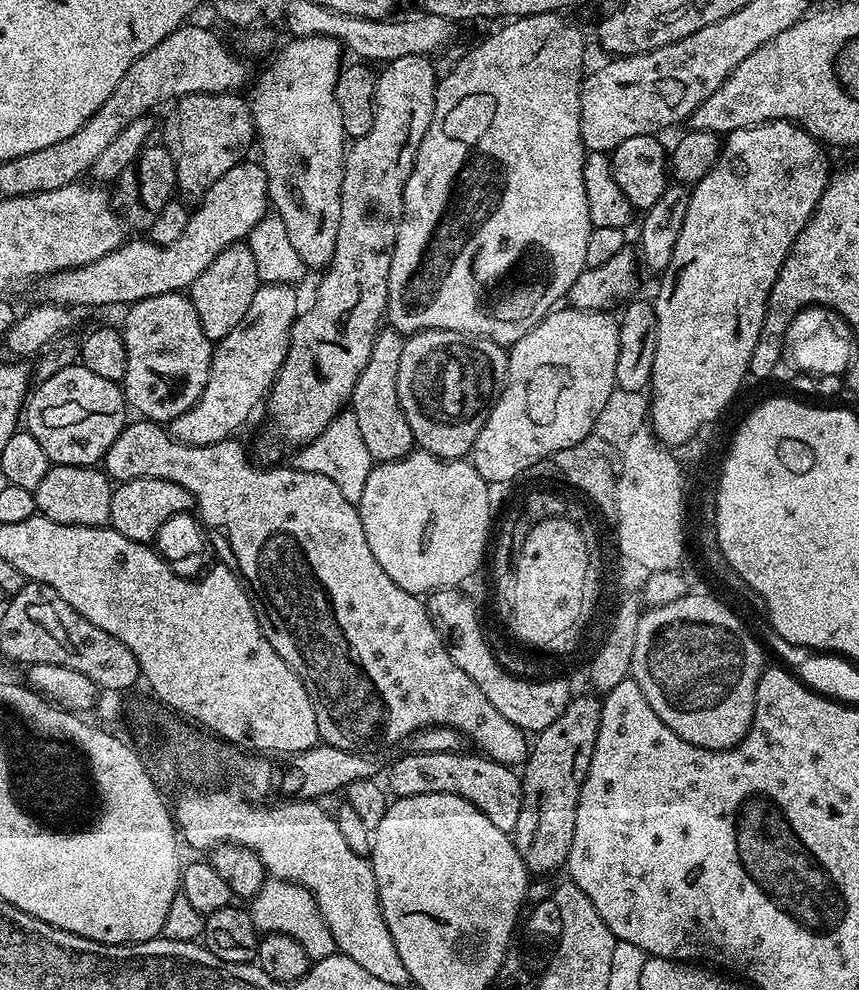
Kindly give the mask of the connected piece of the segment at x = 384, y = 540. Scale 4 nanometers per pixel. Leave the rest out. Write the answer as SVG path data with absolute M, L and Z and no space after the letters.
M413 450L400 460L385 460L377 463L372 469L370 478L366 478L366 486L362 489L362 498L358 507L362 518L362 530L366 530L366 542L370 542L370 550L373 552L374 558L378 558L378 566L382 566L382 570L386 570L386 574L390 574L390 579L407 592L427 594L436 591L437 588L455 588L463 585L473 574L476 559L484 560L490 548L490 533L493 531L494 521L487 497L487 488L488 484L482 478L482 474L478 474L478 470L474 470L472 463L464 458L443 460L429 452Z

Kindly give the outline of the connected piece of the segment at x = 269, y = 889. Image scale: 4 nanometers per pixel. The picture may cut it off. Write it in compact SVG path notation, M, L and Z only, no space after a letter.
M275 878L265 879L262 890L258 890L258 894L250 901L250 911L257 932L290 934L290 938L300 943L302 950L306 950L306 954L313 961L337 955L334 934L330 934L330 926L326 926L312 895L300 884L291 884L288 880Z

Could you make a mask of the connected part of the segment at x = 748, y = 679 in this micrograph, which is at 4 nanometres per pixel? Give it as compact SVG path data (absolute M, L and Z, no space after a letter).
M689 594L678 598L678 602L666 602L649 607L647 611L641 615L638 622L638 634L634 638L634 658L632 659L631 679L638 682L638 686L642 690L642 694L646 694L646 702L650 702L650 706L654 710L654 714L658 714L658 718L662 718L662 722L666 722L666 726L670 726L670 730L674 730L674 734L678 734L678 738L682 738L686 742L690 742L695 748L705 748L706 750L726 750L727 748L735 748L736 745L744 741L744 735L750 730L752 719L756 713L756 691L758 690L758 682L760 674L766 667L764 661L765 649L760 649L761 641L741 631L736 620L729 616L728 612L719 604L715 604L712 600L706 600L702 594Z

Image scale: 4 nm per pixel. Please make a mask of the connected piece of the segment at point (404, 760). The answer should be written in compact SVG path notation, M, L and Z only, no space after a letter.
M405 751L405 756L400 756L388 768L388 782L386 788L393 797L417 796L418 794L454 794L458 798L466 798L498 830L512 833L518 822L518 810L522 810L522 786L521 777L516 776L511 767L499 764L488 759L483 754L475 751L467 752L439 752L438 754L426 754L425 752Z

